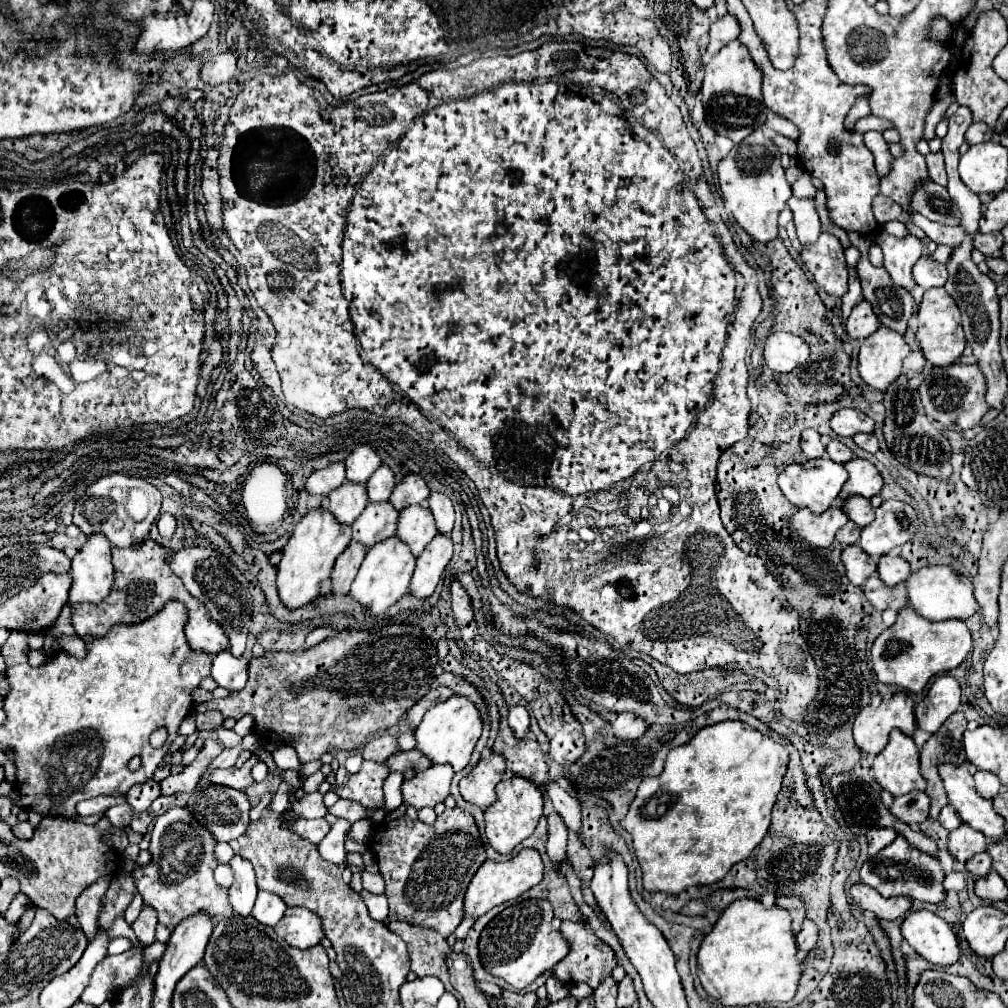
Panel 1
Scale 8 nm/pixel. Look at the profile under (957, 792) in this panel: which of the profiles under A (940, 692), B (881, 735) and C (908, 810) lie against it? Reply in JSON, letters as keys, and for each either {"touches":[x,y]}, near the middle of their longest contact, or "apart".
{"A":"apart","B":"apart","C":"apart"}

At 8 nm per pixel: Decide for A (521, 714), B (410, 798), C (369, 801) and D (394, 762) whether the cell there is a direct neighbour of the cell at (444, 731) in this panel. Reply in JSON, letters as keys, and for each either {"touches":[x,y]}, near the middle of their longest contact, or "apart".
{"A":"apart","B":{"touches":[443,764]},"C":"apart","D":{"touches":[422,755]}}

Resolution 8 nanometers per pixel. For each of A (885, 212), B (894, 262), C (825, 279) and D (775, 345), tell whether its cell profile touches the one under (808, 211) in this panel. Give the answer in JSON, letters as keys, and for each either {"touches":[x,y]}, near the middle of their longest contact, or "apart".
{"A":"apart","B":"apart","C":{"touches":[815,241]},"D":"apart"}

